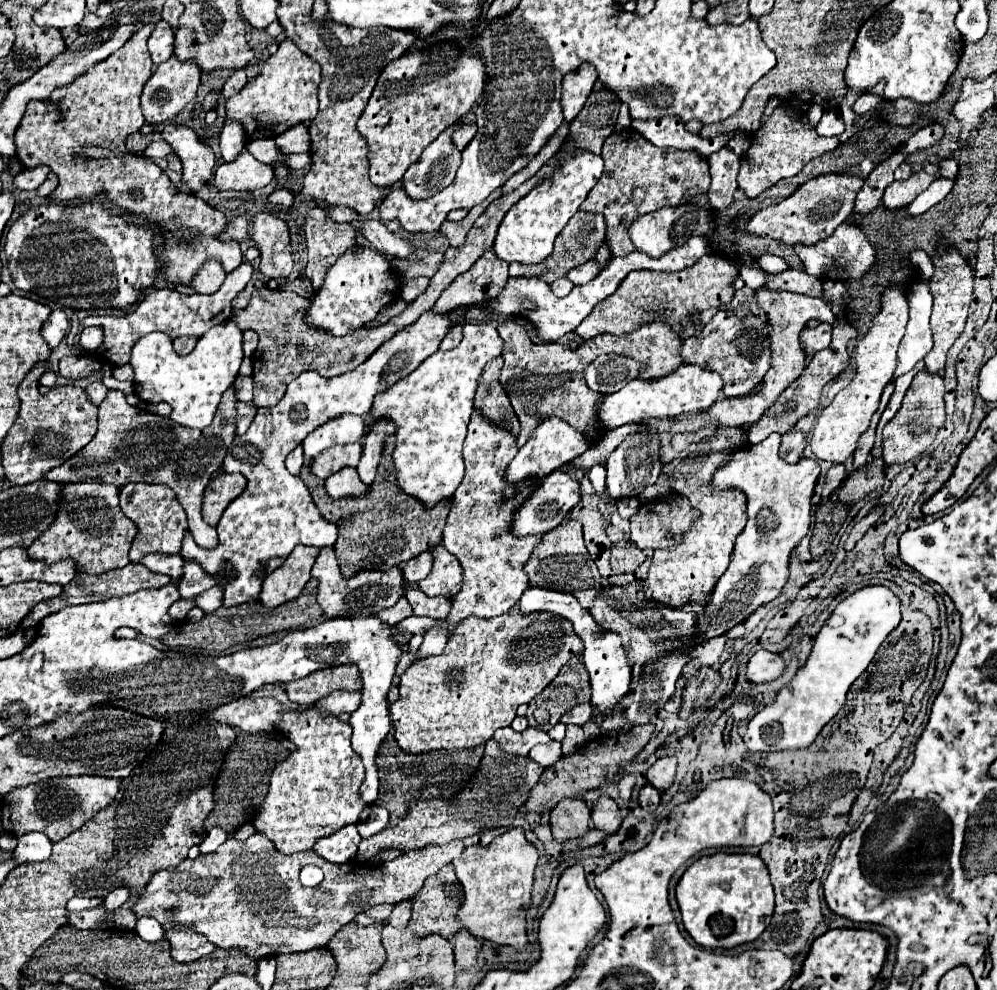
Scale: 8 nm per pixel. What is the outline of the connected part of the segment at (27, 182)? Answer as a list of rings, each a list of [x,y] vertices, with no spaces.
[[[40,165],[40,167],[34,167],[34,169],[24,169],[22,173],[18,173],[14,177],[12,187],[14,189],[26,189],[26,191],[38,189],[48,173],[50,173],[50,167],[46,167],[46,165]]]

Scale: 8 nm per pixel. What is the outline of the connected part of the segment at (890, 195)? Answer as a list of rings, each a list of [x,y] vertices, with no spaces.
[[[916,171],[908,177],[908,181],[894,181],[884,189],[884,197],[882,197],[882,205],[886,209],[900,209],[910,205],[924,189],[928,189],[928,185],[934,181],[934,175],[928,175],[924,171]]]

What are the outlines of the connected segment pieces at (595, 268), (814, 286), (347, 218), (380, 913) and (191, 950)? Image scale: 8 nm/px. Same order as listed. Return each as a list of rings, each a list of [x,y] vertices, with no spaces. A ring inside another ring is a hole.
[[[590,259],[590,261],[586,261],[584,265],[572,269],[572,271],[568,273],[568,279],[570,279],[574,285],[584,285],[584,283],[592,281],[598,273],[600,273],[598,261],[596,261],[596,259]]]
[[[786,269],[782,273],[766,275],[766,283],[762,285],[766,289],[778,289],[778,291],[794,291],[804,293],[810,297],[820,297],[822,293],[822,281],[818,277],[810,277],[804,271]]]
[[[318,203],[322,209],[326,209],[326,213],[330,213],[330,217],[334,221],[340,221],[340,223],[352,223],[352,221],[358,221],[360,215],[348,207],[328,207],[324,203]]]
[[[374,905],[370,911],[366,911],[366,915],[376,921],[386,921],[390,913],[392,913],[392,905]]]
[[[166,931],[166,939],[170,941],[170,951],[176,961],[196,961],[206,957],[216,947],[200,933],[194,931]]]

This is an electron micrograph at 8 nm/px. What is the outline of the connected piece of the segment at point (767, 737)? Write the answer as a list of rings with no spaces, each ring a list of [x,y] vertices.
[[[882,585],[864,587],[846,597],[816,635],[812,653],[794,679],[776,695],[774,703],[758,711],[748,723],[744,743],[750,751],[792,751],[814,743],[820,729],[842,709],[850,685],[874,659],[878,647],[900,623],[900,599]]]

